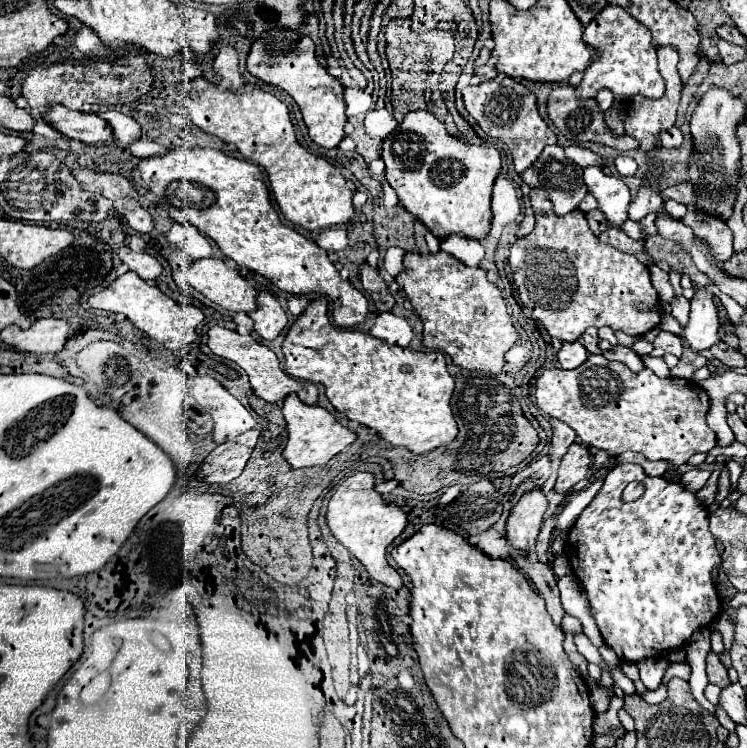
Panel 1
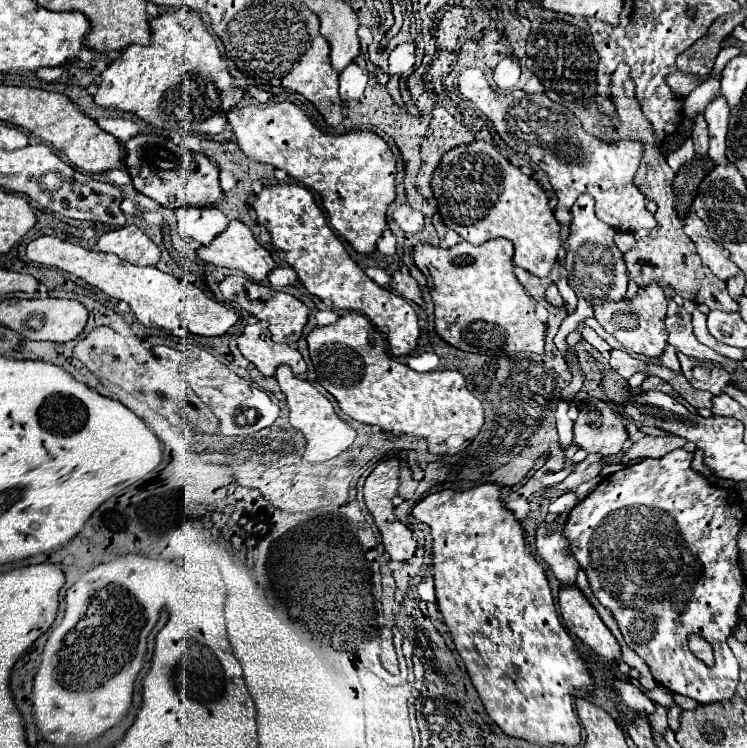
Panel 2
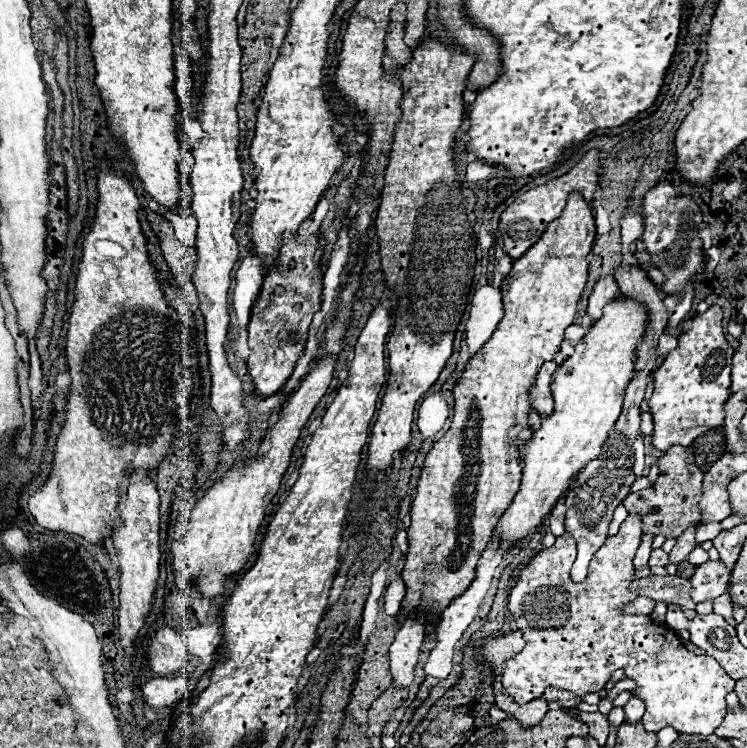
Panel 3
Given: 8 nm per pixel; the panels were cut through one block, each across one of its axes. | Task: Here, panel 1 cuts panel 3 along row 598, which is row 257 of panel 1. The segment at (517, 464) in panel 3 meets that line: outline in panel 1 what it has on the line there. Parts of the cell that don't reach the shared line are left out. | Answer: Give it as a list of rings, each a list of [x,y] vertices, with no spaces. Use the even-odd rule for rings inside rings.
[[[408,252],[404,254],[404,270],[396,276],[396,282],[400,290],[406,294],[406,298],[412,302],[416,314],[420,316],[424,324],[424,346],[430,350],[444,352],[452,358],[452,362],[466,370],[484,370],[490,374],[498,374],[504,366],[504,354],[512,348],[512,344],[518,340],[518,332],[512,326],[512,320],[506,310],[506,302],[492,282],[488,282],[486,272],[482,268],[470,268],[464,266],[460,260],[446,252],[438,254],[416,254]]]

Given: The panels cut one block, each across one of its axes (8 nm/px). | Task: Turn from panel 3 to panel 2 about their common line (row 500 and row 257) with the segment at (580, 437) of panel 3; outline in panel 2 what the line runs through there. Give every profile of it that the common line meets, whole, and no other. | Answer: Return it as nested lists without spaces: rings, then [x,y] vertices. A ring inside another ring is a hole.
[[[478,140],[470,144],[460,144],[444,152],[436,172],[432,174],[430,186],[442,222],[454,232],[458,232],[466,242],[480,246],[492,238],[506,238],[514,244],[514,266],[520,266],[534,276],[546,276],[552,270],[562,248],[560,222],[554,218],[554,212],[548,206],[544,190],[528,174],[510,164],[492,144]]]

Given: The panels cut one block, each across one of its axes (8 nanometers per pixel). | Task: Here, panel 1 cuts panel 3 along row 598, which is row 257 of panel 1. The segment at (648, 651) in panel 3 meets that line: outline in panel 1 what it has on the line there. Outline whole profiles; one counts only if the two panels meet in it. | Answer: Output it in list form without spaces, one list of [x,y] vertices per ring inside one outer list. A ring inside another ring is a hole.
[[[532,188],[530,200],[536,226],[528,236],[514,242],[508,266],[522,304],[532,312],[532,318],[544,324],[550,336],[576,342],[590,326],[610,326],[612,330],[642,336],[660,324],[656,310],[638,312],[634,308],[638,302],[658,304],[658,292],[642,262],[600,242],[588,228],[584,212],[574,210],[562,218],[556,216],[544,188]]]

